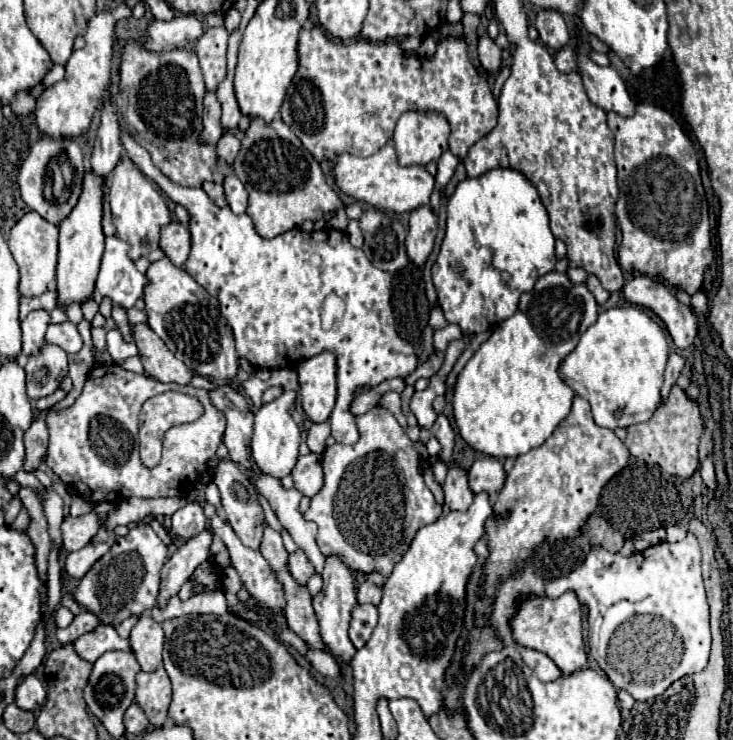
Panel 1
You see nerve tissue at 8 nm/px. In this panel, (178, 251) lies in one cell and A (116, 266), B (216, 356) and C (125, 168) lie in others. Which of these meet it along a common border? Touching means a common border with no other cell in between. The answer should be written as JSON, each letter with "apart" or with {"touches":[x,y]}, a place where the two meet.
{"A":"apart","B":{"touches":[173,262]},"C":{"touches":[161,230]}}

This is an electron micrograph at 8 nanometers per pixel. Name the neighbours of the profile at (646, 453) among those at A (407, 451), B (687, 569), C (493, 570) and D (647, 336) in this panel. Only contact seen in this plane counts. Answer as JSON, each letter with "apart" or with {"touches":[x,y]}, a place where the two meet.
{"A":"apart","B":"apart","C":{"touches":[627,448]},"D":{"touches":[648,419]}}

